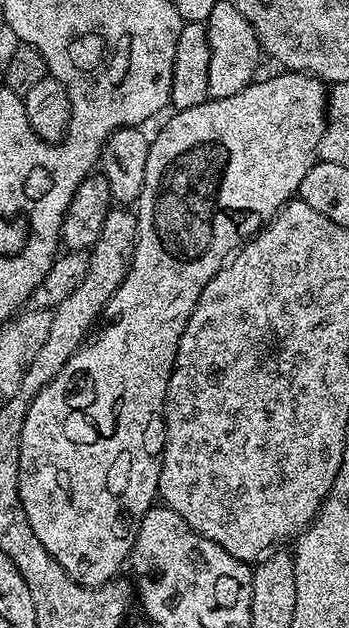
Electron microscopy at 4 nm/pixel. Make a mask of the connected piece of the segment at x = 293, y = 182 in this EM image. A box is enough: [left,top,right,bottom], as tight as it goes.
[18,70,328,588]

